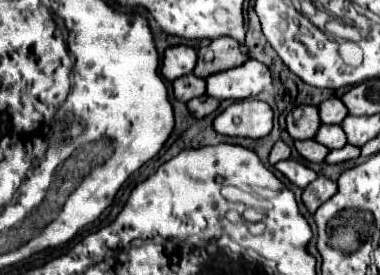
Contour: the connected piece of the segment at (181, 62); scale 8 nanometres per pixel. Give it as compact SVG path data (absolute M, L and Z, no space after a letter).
M170 46L164 52L164 60L162 60L162 74L168 80L176 80L180 76L186 76L194 70L196 66L196 50L190 46Z

